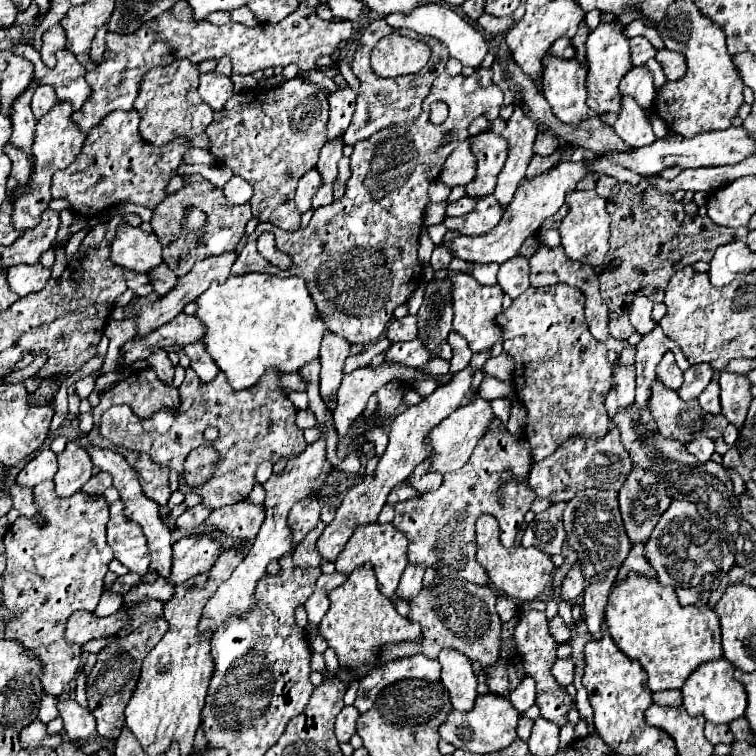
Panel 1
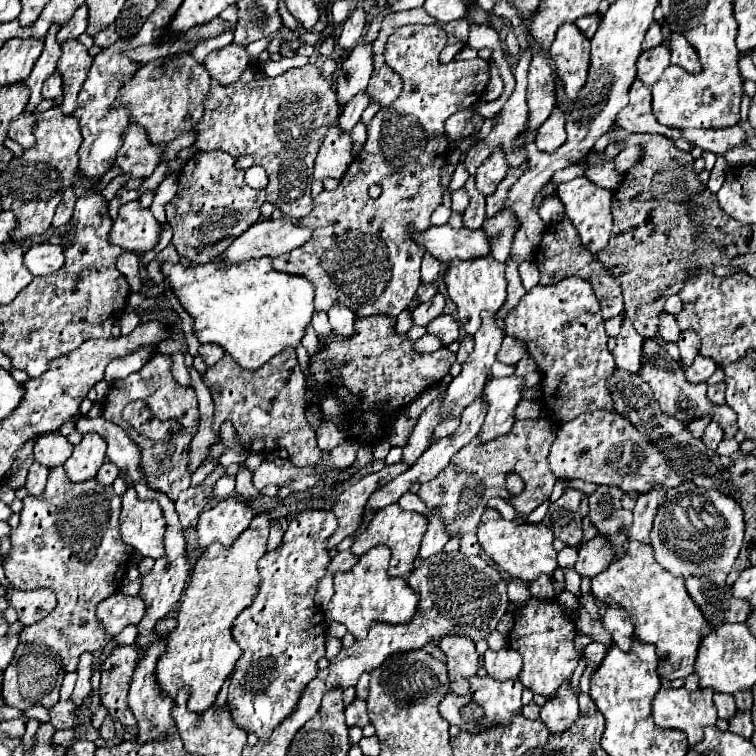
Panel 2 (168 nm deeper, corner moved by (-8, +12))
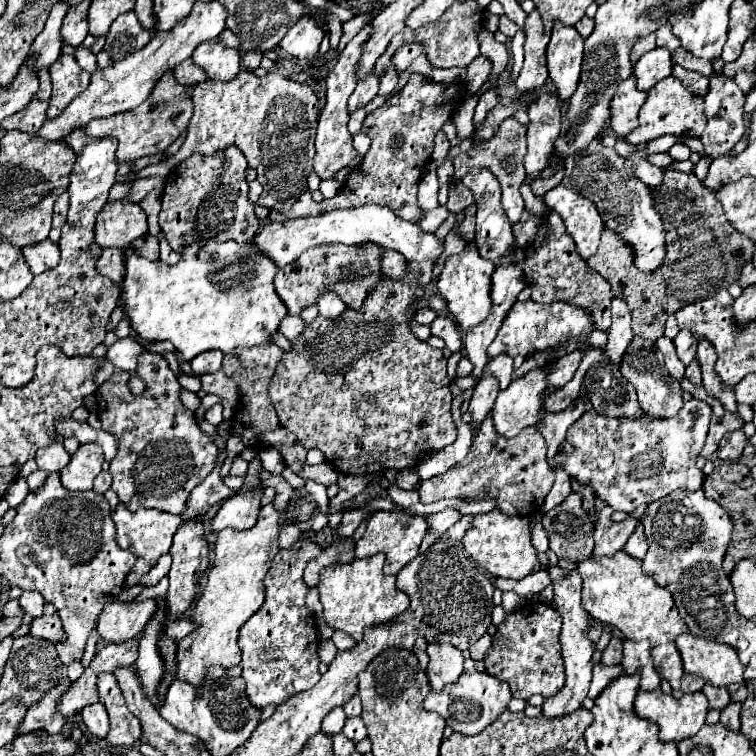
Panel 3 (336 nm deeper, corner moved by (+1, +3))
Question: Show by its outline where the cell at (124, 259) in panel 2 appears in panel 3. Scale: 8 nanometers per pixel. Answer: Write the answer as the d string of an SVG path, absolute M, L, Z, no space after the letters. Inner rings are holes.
M104 249L98 263L96 263L96 271L104 277L108 277L110 281L118 283L120 277L124 277L124 251L120 249Z

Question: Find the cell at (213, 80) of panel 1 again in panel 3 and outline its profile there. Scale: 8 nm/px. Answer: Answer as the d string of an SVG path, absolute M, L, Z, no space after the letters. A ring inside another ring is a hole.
M218 39L200 43L192 53L192 61L206 69L214 81L230 81L240 71L240 53L224 47Z

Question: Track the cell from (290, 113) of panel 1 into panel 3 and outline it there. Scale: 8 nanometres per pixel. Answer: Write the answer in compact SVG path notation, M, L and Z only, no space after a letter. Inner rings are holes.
M240 69L240 73L232 81L208 79L196 85L196 93L192 95L192 101L194 101L194 115L186 131L186 141L182 143L178 153L172 157L176 157L180 163L194 151L210 155L228 145L236 145L246 155L248 165L258 171L258 181L264 187L264 193L258 203L270 211L278 211L286 215L296 203L296 197L300 197L300 193L308 189L306 179L312 171L314 135L316 135L316 123L318 123L318 111L320 111L316 93L308 85L284 79L278 73L266 73L264 77L258 77L248 69Z

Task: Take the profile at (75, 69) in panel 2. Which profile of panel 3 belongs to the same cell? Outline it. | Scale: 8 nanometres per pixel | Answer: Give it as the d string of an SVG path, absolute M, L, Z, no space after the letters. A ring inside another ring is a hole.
M60 55L50 67L52 75L52 99L48 107L48 119L58 117L74 97L78 97L90 85L90 73L80 69L74 55Z

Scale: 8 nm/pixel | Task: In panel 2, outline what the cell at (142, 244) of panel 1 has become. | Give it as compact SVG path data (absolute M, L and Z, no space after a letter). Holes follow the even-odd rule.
M127 202L119 208L119 216L109 232L109 242L127 252L149 252L159 244L161 228L155 216L141 208L139 202Z

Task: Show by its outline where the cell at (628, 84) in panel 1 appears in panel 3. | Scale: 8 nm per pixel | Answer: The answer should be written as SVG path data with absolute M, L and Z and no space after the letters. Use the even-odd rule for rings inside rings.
M664 47L652 49L644 57L640 57L640 61L634 65L638 89L640 91L652 89L658 81L672 75L672 67L674 67L674 63L672 63L672 55L668 49L664 49Z

